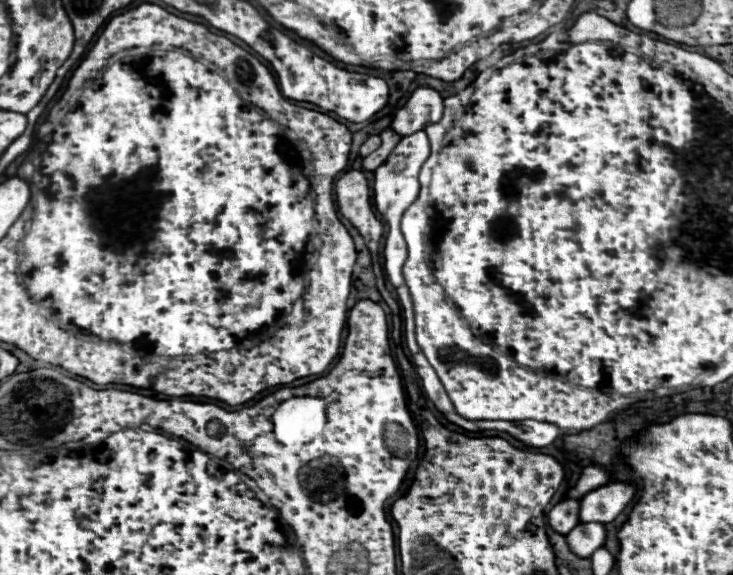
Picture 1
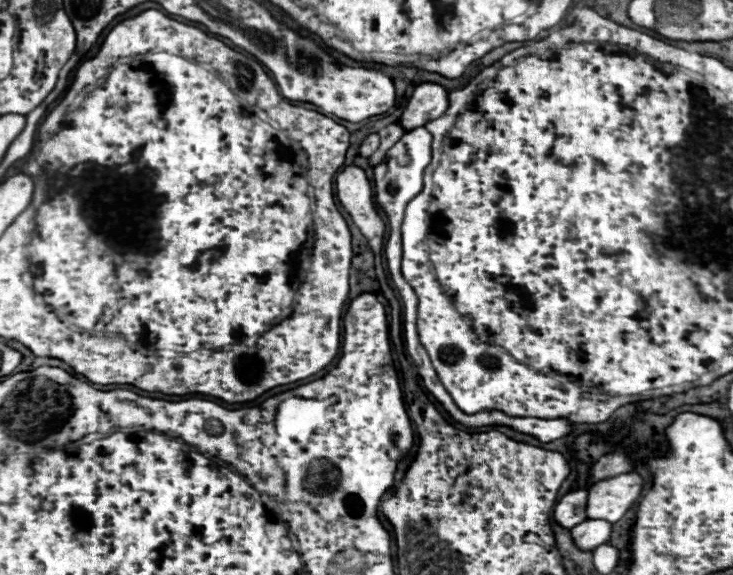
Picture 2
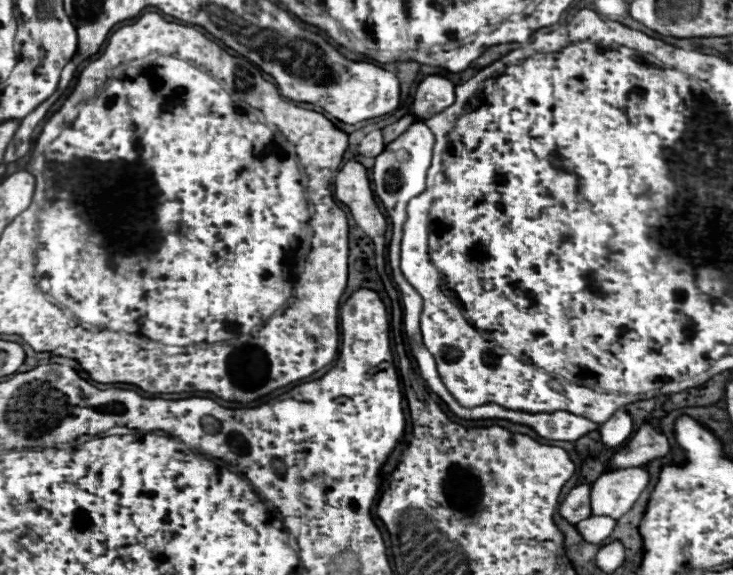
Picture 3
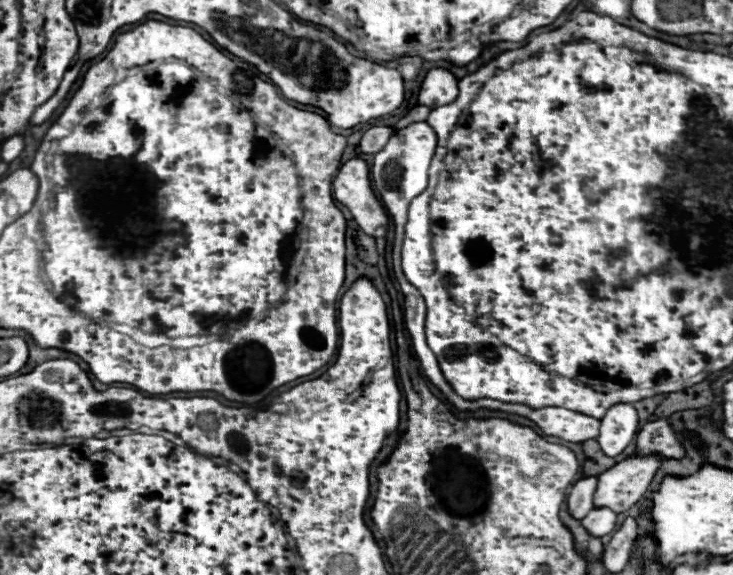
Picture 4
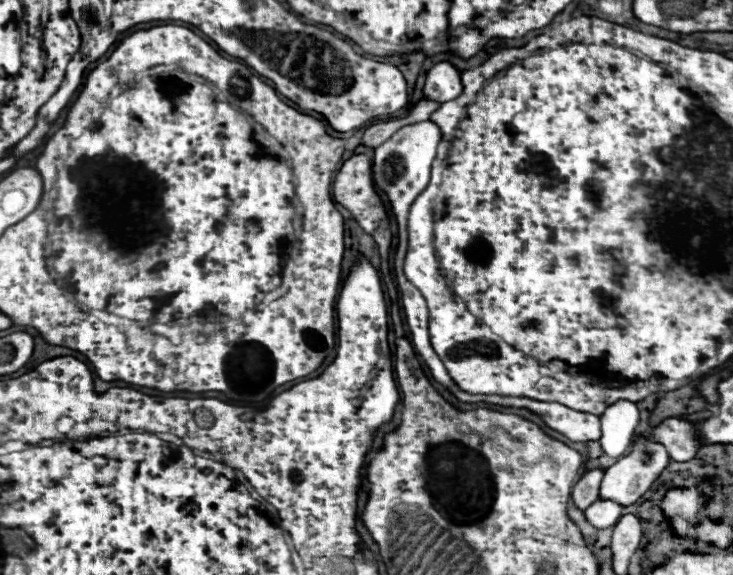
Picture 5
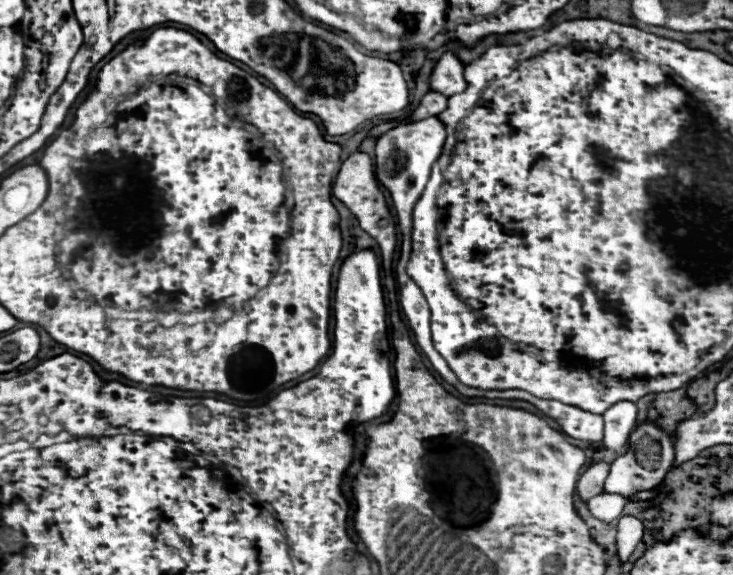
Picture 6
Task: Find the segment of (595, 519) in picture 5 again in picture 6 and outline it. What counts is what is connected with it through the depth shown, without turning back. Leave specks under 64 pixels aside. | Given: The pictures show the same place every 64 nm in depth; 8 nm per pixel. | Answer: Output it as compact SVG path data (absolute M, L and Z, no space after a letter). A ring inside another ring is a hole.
M600 492L598 496L590 498L588 508L590 508L590 512L592 512L596 518L600 518L600 520L604 520L604 522L612 522L614 518L620 516L624 504L626 504L626 498L624 498L624 496Z

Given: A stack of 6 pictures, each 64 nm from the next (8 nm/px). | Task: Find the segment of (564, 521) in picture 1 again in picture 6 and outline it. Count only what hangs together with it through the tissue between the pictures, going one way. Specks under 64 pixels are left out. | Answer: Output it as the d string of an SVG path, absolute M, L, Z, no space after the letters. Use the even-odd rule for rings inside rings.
M598 462L582 474L582 478L578 480L578 494L582 496L582 500L590 500L592 496L602 492L608 472L610 472L610 464L608 462Z

